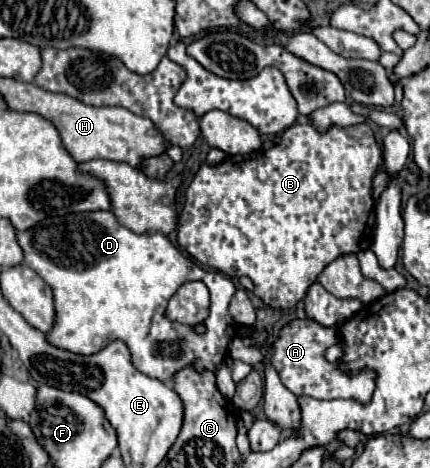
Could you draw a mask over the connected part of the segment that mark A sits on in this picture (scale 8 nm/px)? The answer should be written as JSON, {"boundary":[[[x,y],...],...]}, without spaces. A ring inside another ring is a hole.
{"boundary":[[[294,318],[280,332],[270,346],[270,364],[276,368],[282,384],[296,396],[310,396],[318,400],[350,398],[360,404],[368,404],[376,384],[374,370],[350,372],[342,370],[338,362],[328,362],[324,358],[326,350],[338,342],[338,330],[318,324],[310,318]]]}

